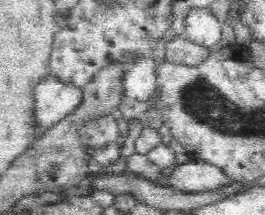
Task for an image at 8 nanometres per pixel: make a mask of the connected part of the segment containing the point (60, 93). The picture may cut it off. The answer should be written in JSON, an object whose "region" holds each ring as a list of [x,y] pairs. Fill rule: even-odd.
{"region":[[[49,73],[35,87],[34,100],[40,127],[48,130],[81,105],[83,96],[83,85],[65,81],[64,78]]]}

